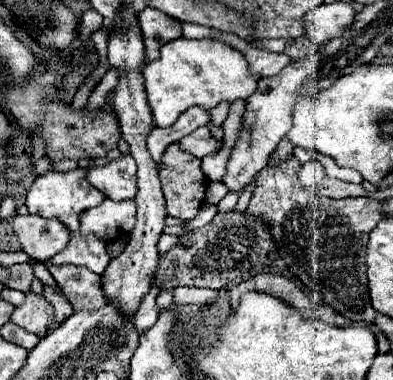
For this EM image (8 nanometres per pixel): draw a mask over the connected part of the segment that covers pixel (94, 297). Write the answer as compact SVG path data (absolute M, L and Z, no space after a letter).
M51 264L48 270L75 311L99 311L107 305L97 273L75 265Z

